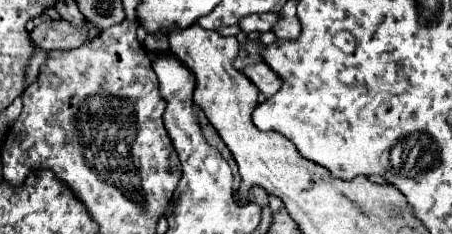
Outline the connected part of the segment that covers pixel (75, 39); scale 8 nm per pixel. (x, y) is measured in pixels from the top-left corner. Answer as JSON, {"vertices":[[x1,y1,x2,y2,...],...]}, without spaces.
{"vertices":[[58,19,58,21,42,21,30,31,30,41,36,51,62,51,62,49,74,49,94,37,98,37,100,31,94,29,86,21,86,33,78,33,68,21]]}

